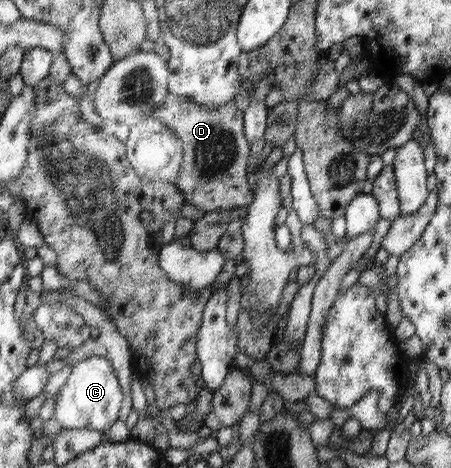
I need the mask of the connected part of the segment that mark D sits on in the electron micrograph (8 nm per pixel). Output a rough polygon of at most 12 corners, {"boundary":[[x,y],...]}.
{"boundary":[[169,92],[182,142],[176,185],[206,213],[252,203],[251,144],[234,99],[212,109]]}

